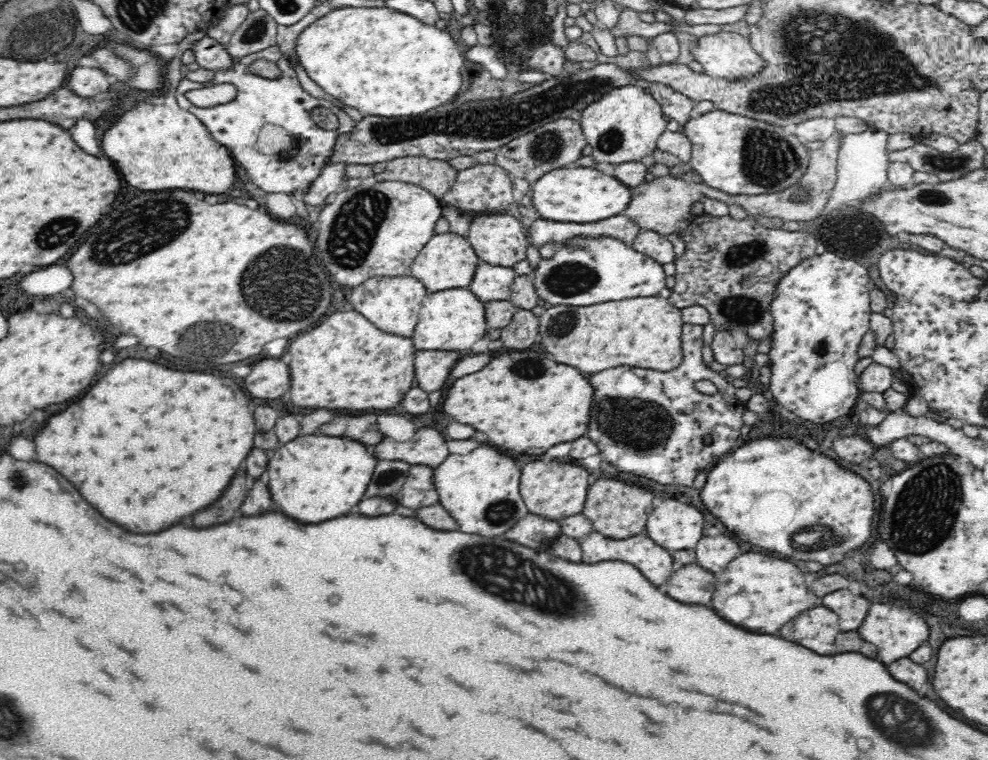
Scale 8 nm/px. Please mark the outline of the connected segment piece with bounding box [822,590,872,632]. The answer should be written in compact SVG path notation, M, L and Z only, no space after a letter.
M836 590L828 596L822 598L824 606L828 606L830 610L834 610L840 616L840 630L848 632L848 630L856 630L858 626L862 626L870 604L866 598L852 594L850 590Z

